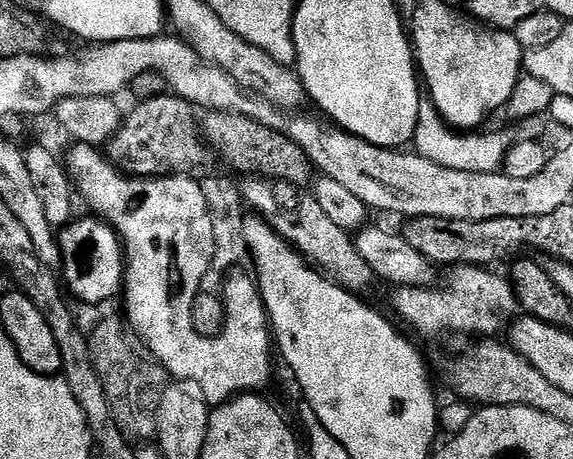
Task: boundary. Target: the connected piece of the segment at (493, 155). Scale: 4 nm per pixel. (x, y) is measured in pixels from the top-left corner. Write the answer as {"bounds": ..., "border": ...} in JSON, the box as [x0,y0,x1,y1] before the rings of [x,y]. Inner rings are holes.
{"bounds":[413,110,551,173],"border":[[[423,110],[419,113],[419,121],[415,127],[413,148],[418,155],[429,158],[429,162],[437,162],[437,166],[445,166],[449,170],[491,173],[502,167],[507,152],[513,145],[542,141],[548,126],[551,126],[548,115],[541,113],[516,121],[508,125],[509,128],[481,134],[482,132],[475,130],[456,130],[443,119],[441,113]]]}

